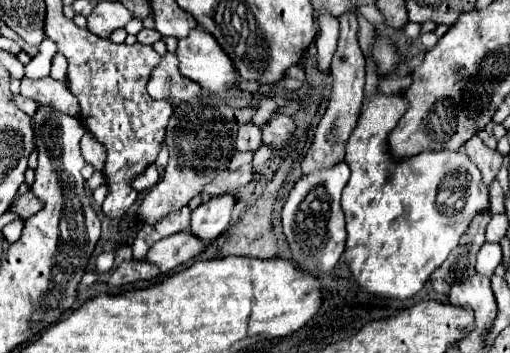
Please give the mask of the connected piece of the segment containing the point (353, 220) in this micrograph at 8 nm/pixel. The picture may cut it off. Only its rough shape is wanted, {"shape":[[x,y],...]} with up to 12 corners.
{"shape":[[363,100],[345,262],[415,296],[489,208],[463,150],[393,160],[407,102]]}

